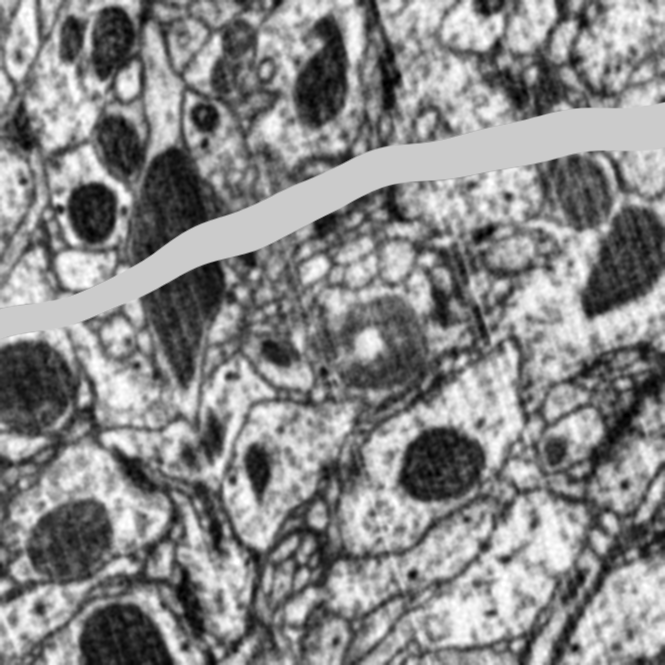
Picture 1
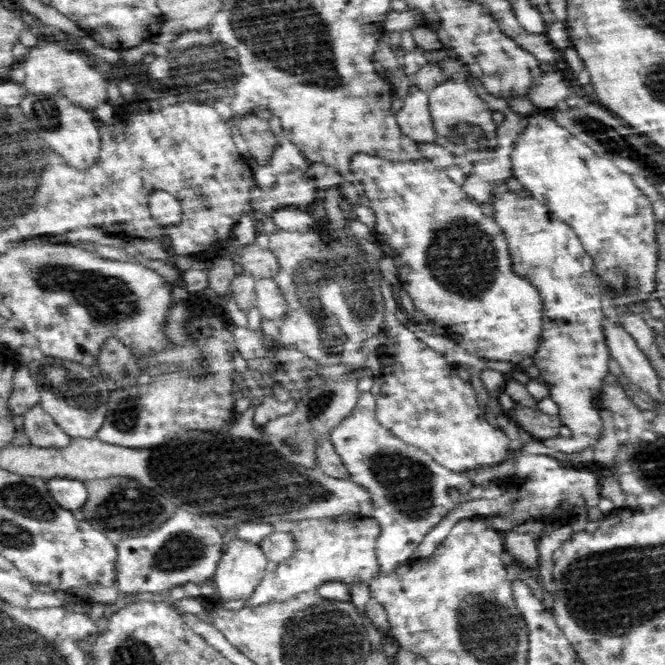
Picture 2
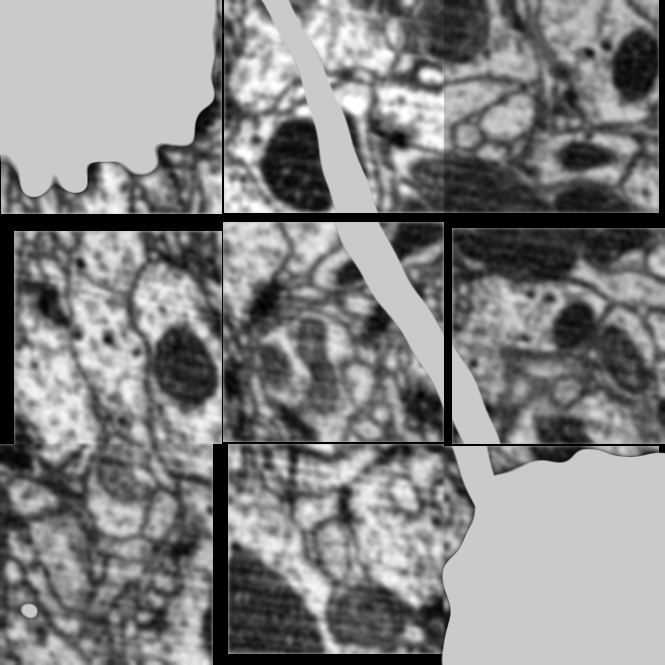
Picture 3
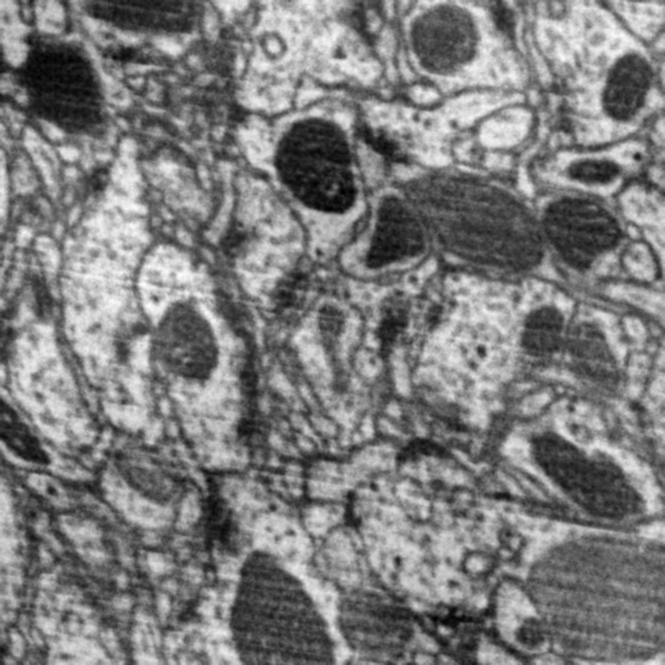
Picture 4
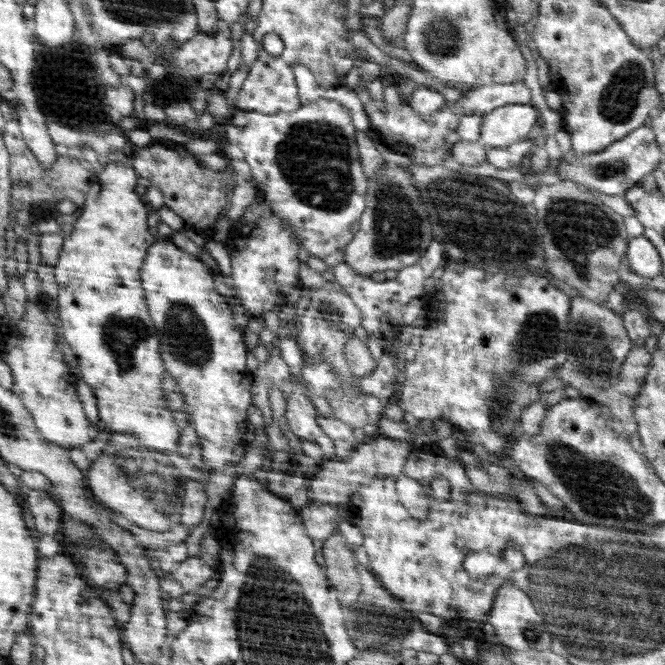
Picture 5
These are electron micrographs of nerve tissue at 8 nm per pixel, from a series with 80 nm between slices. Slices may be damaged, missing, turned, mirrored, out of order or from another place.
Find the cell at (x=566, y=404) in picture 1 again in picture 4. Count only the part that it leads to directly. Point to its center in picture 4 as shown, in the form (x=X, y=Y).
(x=190, y=512)

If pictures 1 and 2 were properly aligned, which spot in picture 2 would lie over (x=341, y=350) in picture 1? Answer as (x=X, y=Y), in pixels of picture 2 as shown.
(x=333, y=330)

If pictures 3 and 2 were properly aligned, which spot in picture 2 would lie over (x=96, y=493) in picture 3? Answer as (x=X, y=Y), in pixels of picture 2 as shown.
(x=484, y=117)

